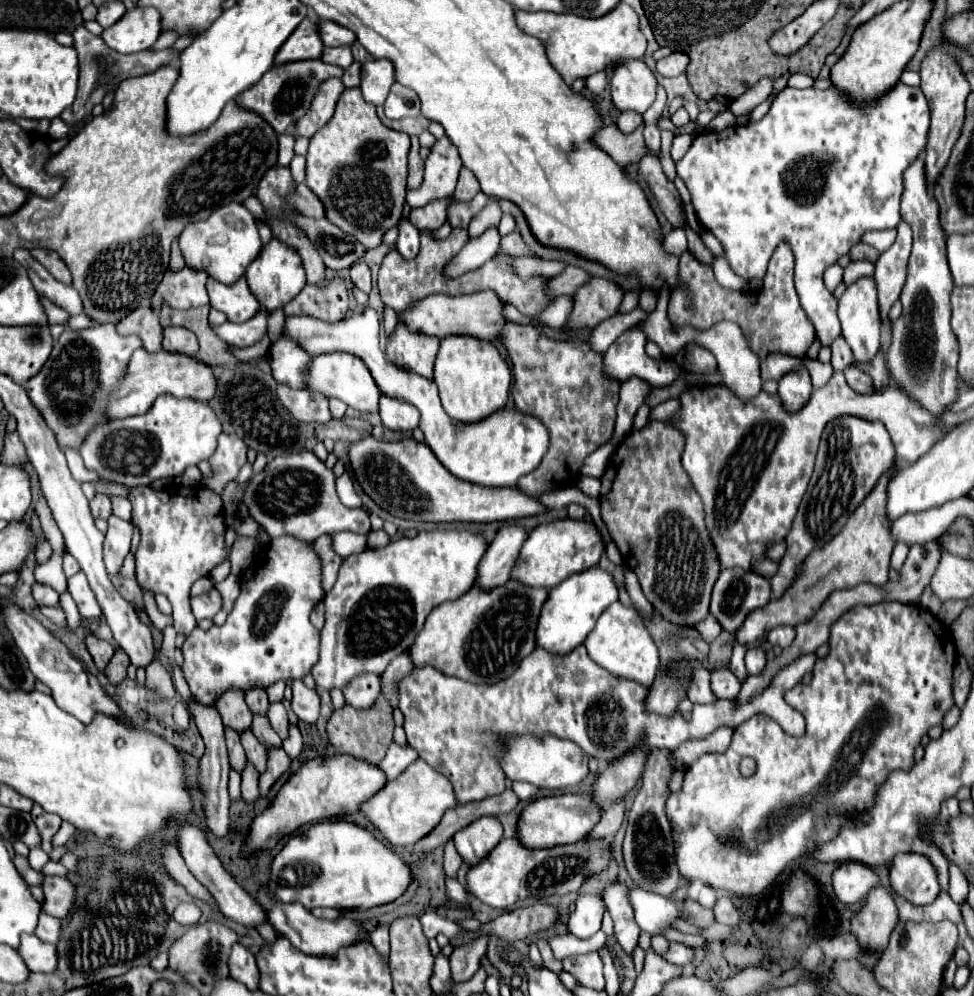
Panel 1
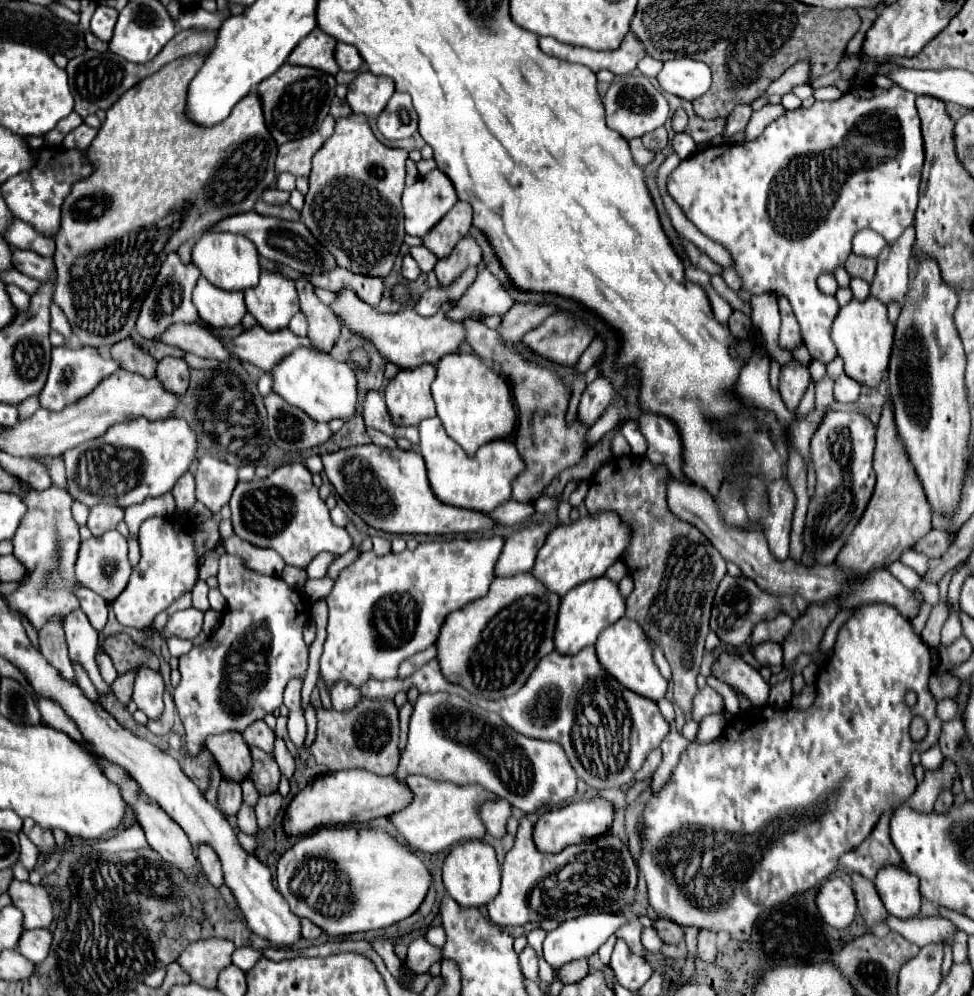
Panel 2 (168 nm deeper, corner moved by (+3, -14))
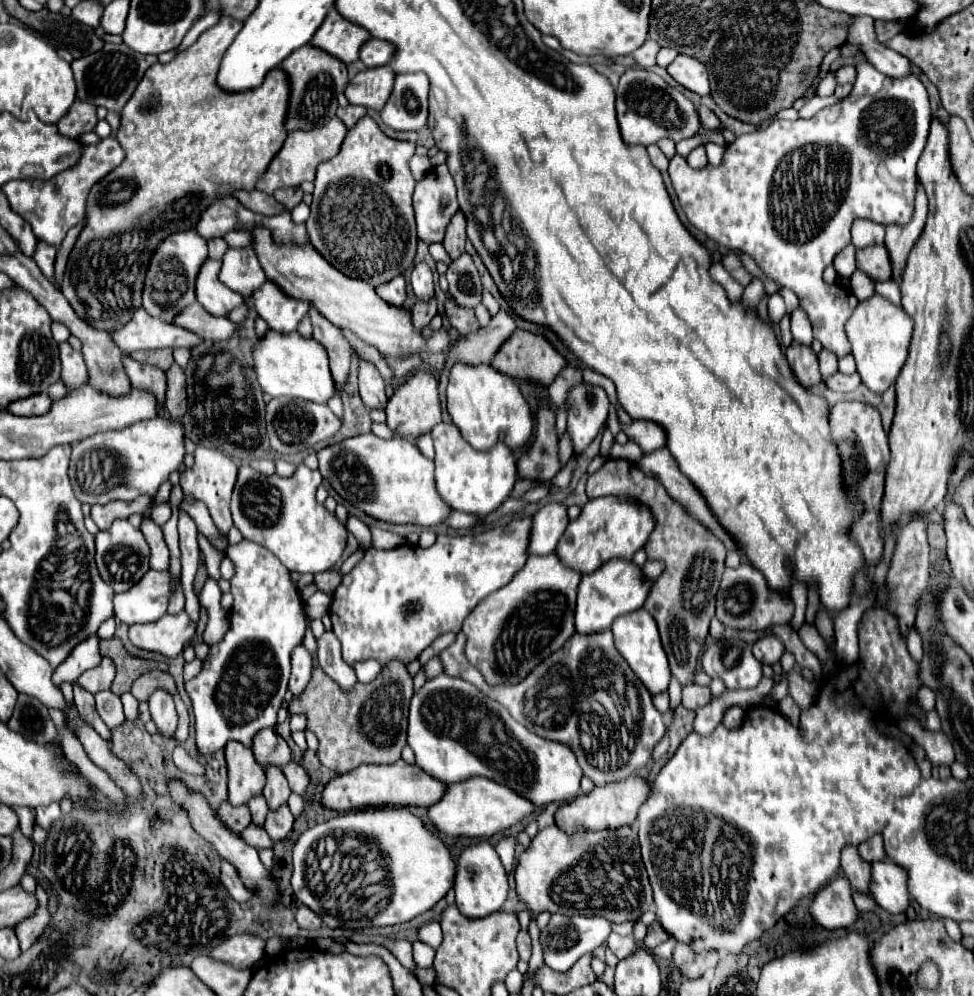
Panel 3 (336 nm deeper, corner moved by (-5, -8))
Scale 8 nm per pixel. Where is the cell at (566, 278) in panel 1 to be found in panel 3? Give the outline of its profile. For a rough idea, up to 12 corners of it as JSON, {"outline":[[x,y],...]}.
{"outline":[[499,310],[477,334],[449,350],[453,362],[491,362],[517,330]]}

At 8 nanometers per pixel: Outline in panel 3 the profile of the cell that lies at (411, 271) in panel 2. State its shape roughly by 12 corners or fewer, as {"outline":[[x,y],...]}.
{"outline":[[413,266],[409,282],[419,300],[433,298],[433,272]]}

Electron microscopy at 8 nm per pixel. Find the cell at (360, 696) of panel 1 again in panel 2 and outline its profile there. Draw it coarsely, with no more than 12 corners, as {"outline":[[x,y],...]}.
{"outline":[[333,684],[335,710],[349,710],[361,700],[359,688]]}

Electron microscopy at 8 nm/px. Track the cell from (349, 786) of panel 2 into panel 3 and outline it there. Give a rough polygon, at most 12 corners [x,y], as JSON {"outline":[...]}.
{"outline":[[403,760],[329,780],[321,806],[433,806],[445,784]]}

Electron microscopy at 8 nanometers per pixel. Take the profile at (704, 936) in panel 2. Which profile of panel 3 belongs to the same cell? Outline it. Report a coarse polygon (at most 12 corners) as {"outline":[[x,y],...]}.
{"outline":[[679,942],[673,962],[685,978],[717,966],[719,952],[695,952]]}

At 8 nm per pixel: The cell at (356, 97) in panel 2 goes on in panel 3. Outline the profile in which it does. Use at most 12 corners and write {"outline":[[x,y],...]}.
{"outline":[[385,64],[359,72],[345,88],[351,104],[381,110],[395,72]]}

